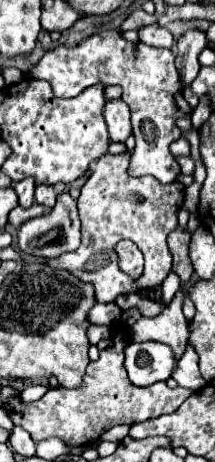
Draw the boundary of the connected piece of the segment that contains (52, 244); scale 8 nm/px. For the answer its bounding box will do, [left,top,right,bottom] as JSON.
[17,193,81,259]

